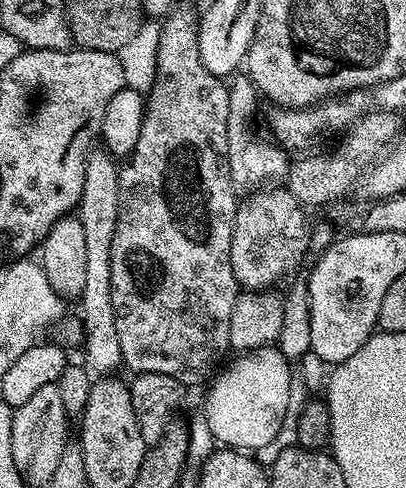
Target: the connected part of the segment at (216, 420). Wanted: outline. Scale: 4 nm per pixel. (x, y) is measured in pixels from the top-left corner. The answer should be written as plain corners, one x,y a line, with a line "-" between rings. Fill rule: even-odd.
262,347
241,355
234,370
221,371
202,407
215,441
223,447
258,452
279,434
292,398
291,363
277,347
-
224,372
224,373
223,373

